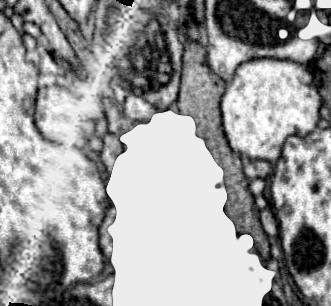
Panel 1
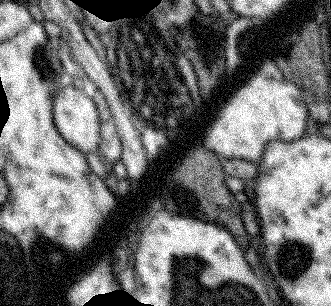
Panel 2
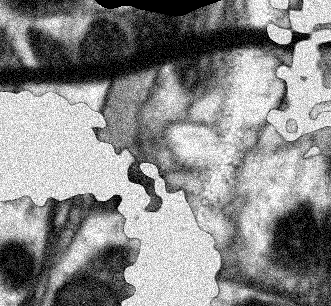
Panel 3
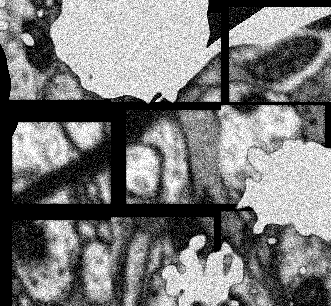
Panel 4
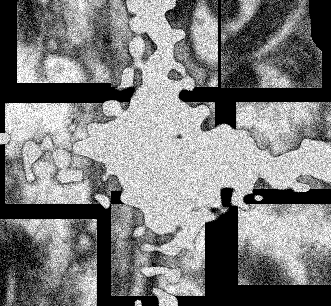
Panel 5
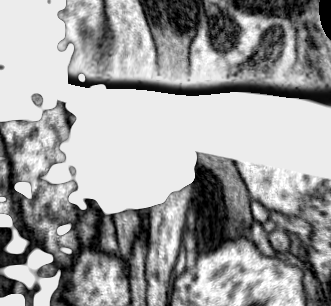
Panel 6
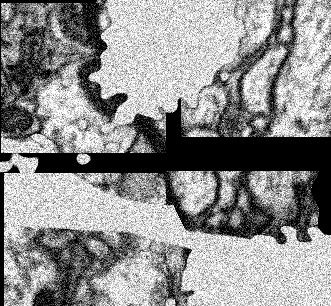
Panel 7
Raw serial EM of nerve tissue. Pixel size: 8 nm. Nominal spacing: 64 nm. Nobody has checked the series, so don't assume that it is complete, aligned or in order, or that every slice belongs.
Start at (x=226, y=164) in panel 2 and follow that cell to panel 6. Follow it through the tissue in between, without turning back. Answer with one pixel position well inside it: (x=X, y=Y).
(x=297, y=225)

